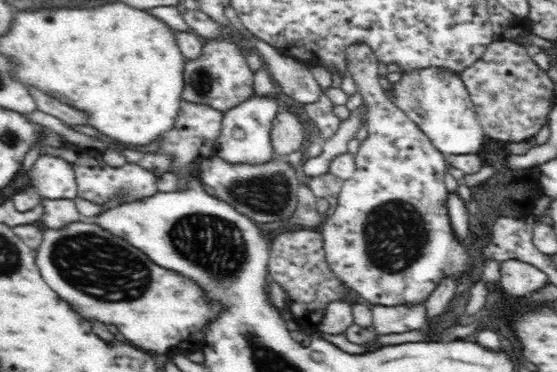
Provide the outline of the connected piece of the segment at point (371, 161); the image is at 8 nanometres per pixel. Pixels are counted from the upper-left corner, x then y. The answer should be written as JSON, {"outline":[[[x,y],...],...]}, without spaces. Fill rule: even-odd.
{"outline":[[[359,42],[358,44],[351,45],[347,48],[347,55],[345,55],[346,61],[344,66],[347,67],[355,80],[361,88],[361,95],[363,95],[363,102],[367,105],[367,131],[368,138],[361,142],[360,152],[354,156],[356,159],[356,170],[352,178],[345,180],[340,188],[339,196],[335,201],[335,211],[331,216],[325,217],[325,222],[318,229],[323,233],[323,250],[327,257],[327,264],[331,267],[335,276],[339,277],[339,280],[343,284],[347,285],[347,288],[351,289],[353,295],[358,301],[362,301],[368,305],[383,305],[383,306],[395,306],[395,305],[418,305],[423,304],[431,297],[432,292],[437,288],[439,281],[443,277],[456,278],[469,266],[469,255],[465,253],[463,249],[463,242],[458,242],[458,237],[454,233],[453,227],[450,225],[450,217],[447,212],[446,200],[449,196],[447,186],[445,185],[445,171],[448,168],[446,162],[447,156],[439,153],[439,150],[435,149],[435,145],[432,144],[429,137],[409,118],[399,107],[395,106],[389,98],[386,96],[386,92],[378,82],[379,68],[378,59],[373,53],[371,46],[368,46],[365,42]]]}

